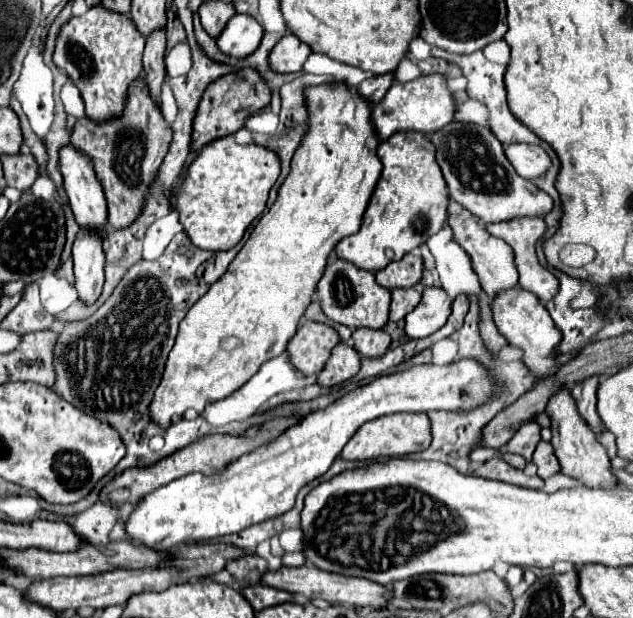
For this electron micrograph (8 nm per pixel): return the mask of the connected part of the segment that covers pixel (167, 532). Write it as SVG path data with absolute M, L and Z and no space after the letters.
M461 360L447 366L425 364L379 376L371 384L345 394L325 410L307 414L301 422L283 430L283 434L251 454L229 462L227 470L211 476L187 474L153 490L143 502L137 502L135 510L125 520L125 532L135 544L165 552L183 544L241 532L247 526L291 510L297 492L329 470L335 456L341 454L343 446L365 422L397 412L471 410L487 402L493 392L495 382L475 360Z

